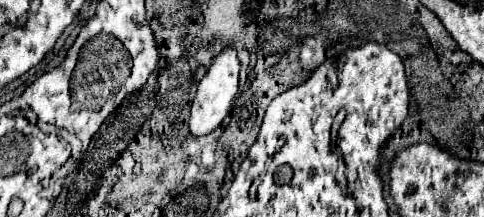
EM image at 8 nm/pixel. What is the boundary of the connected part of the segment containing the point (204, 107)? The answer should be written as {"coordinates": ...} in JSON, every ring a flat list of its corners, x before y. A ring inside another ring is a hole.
{"coordinates":[[227,47,223,51,219,51,213,57,211,67,207,69,207,73,203,75,203,79,197,85,197,95,191,103,191,117,189,117,189,129,195,137,207,135,211,133,215,127,221,125,221,121,225,119,225,115,229,113,231,101,237,95,239,89,239,69,241,69,241,61,237,57,237,51,233,47]]}

